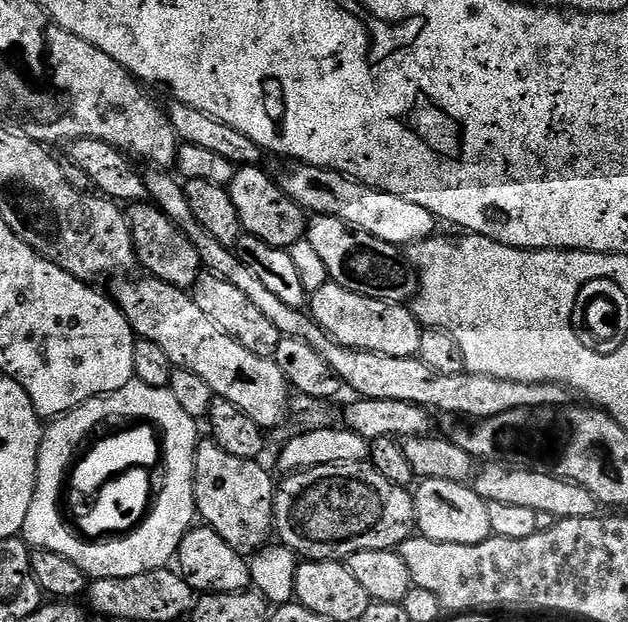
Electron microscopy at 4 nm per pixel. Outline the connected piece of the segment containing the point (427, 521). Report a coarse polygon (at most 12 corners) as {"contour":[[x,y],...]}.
{"contour":[[425,479],[414,492],[418,534],[477,545],[492,538],[474,486]]}

